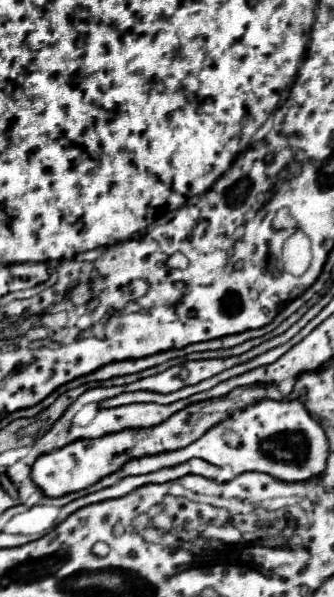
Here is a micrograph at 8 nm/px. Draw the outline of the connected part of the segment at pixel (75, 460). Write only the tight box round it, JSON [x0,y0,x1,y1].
[32,383,284,497]

